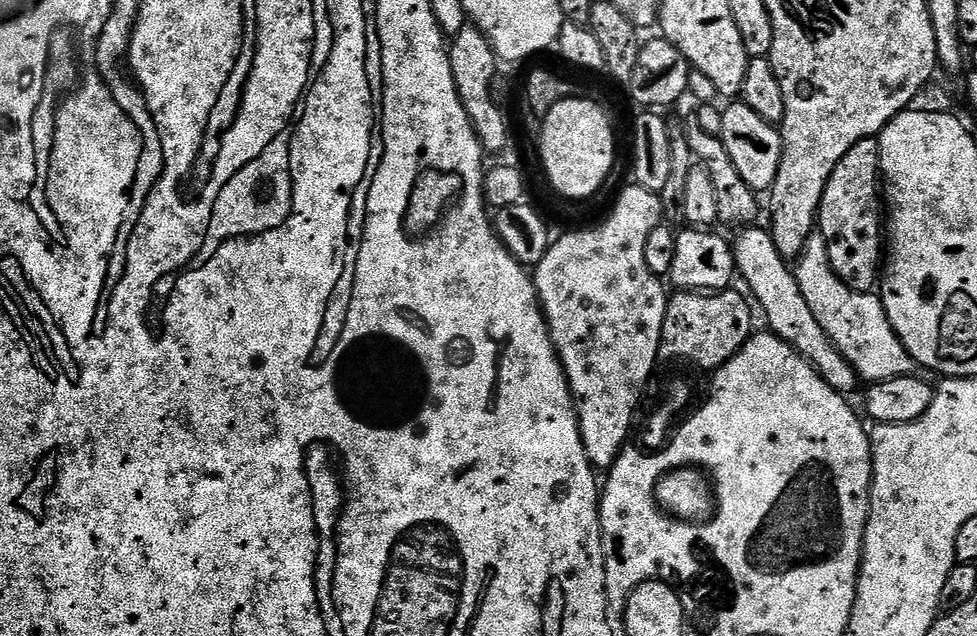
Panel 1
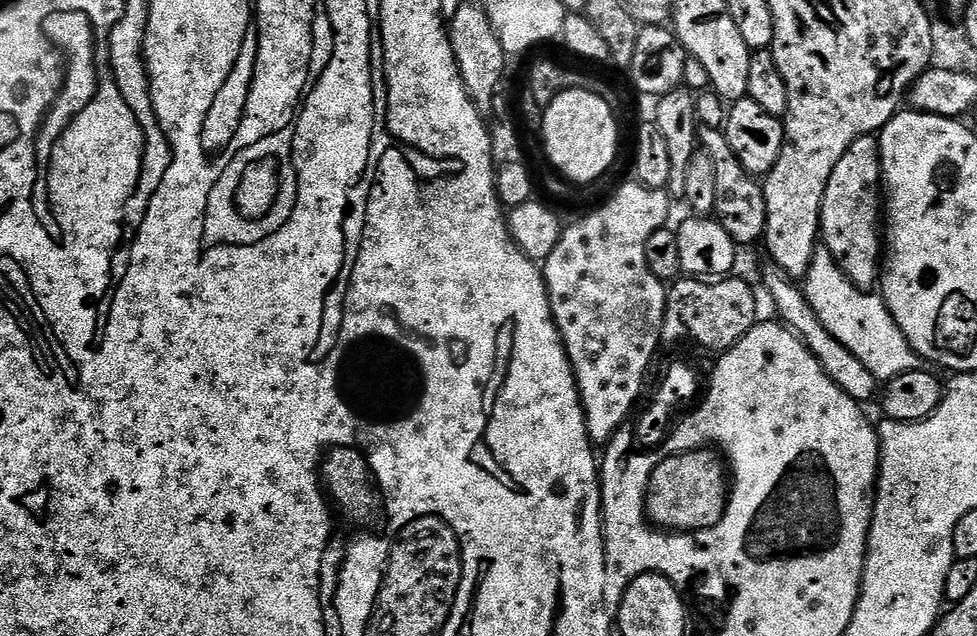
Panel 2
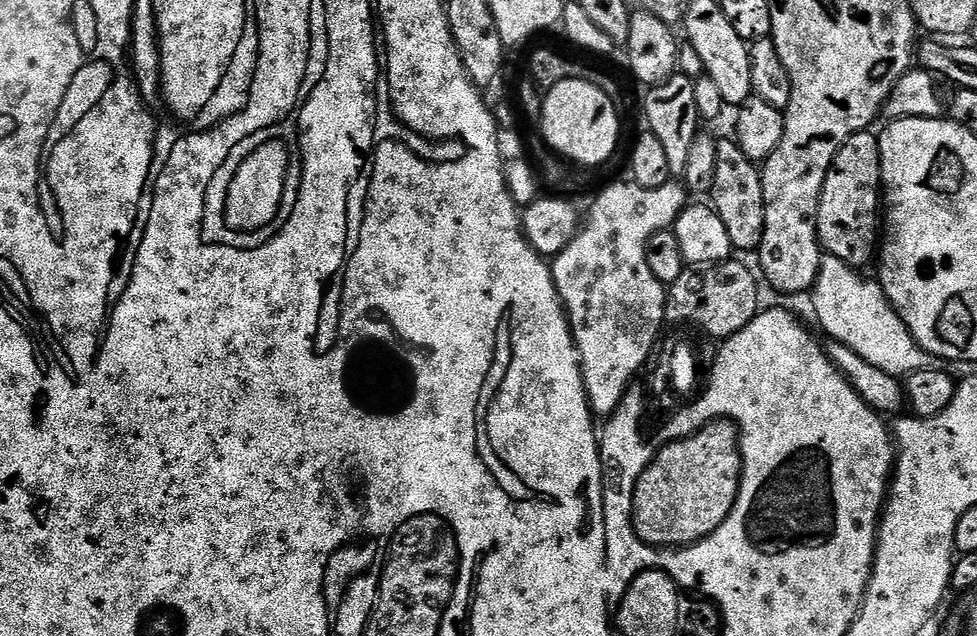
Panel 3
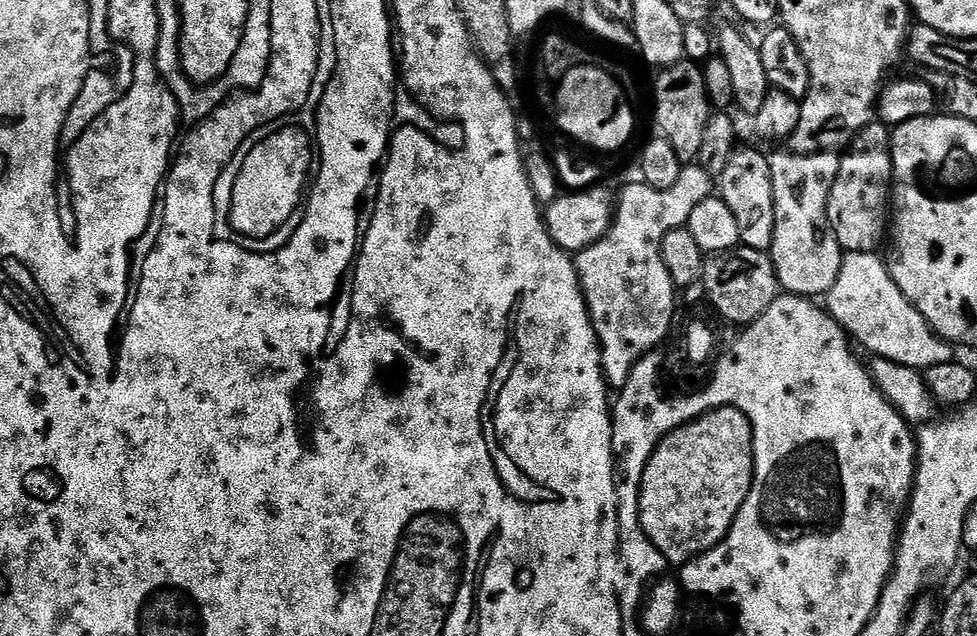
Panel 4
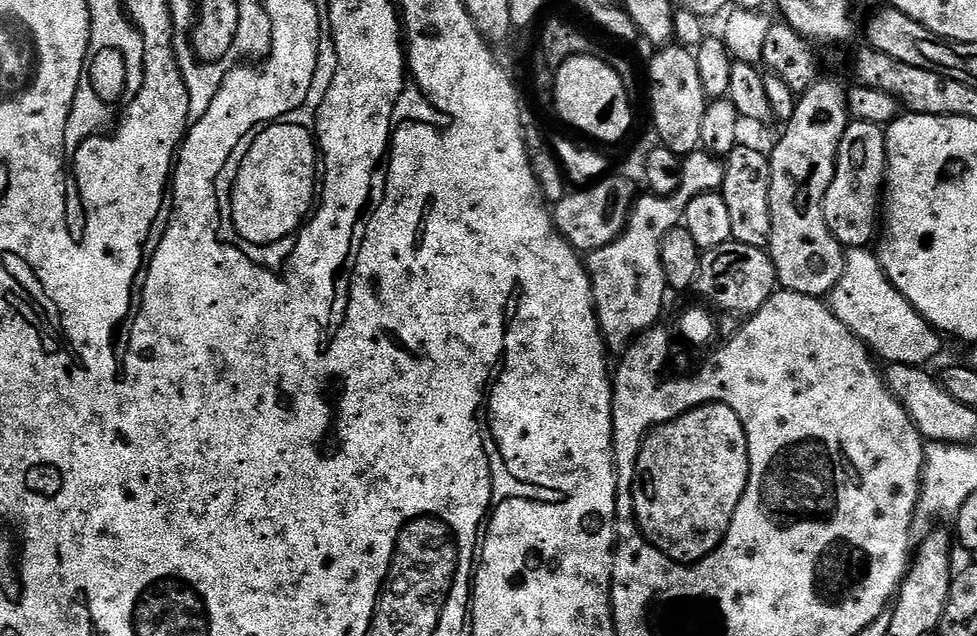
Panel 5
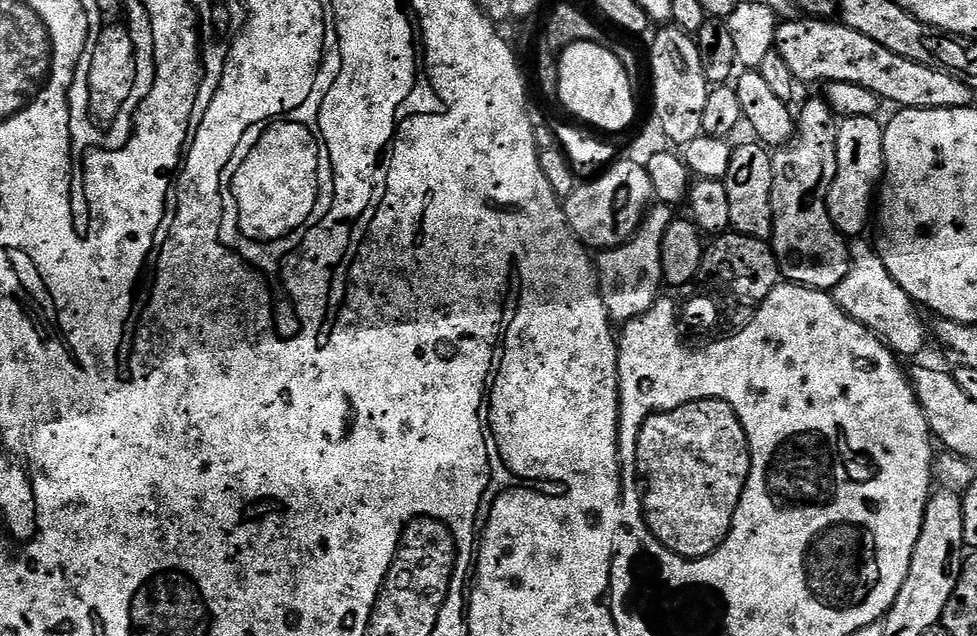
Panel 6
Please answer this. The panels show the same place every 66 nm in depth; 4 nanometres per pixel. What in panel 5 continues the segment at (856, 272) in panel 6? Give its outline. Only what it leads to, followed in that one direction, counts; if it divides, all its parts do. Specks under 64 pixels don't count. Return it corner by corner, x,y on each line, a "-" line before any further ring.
868,248
847,249
842,278
838,278
826,300
834,315
863,344
868,345
881,361
884,359
888,364
924,366
927,365
927,360
934,359
940,352
941,337
936,329
931,327
920,311
888,281
875,251

